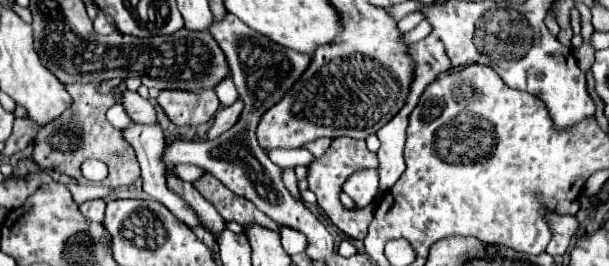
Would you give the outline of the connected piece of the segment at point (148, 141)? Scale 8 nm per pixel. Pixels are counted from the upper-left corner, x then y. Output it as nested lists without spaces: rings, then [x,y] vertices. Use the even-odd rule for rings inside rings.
[[[134,123],[132,127],[124,129],[122,133],[124,133],[126,141],[128,141],[128,143],[134,147],[134,151],[136,151],[136,159],[138,159],[138,165],[140,165],[140,169],[142,169],[144,191],[146,191],[152,199],[164,203],[164,205],[166,205],[182,223],[186,223],[190,229],[196,229],[196,227],[206,229],[206,227],[202,225],[202,219],[198,217],[198,213],[194,213],[194,209],[190,209],[190,205],[186,205],[186,201],[182,201],[182,197],[174,195],[174,193],[168,189],[168,185],[166,185],[166,177],[164,177],[166,165],[164,165],[164,161],[162,161],[162,153],[164,153],[164,149],[166,149],[166,141],[164,141],[164,133],[162,133],[160,125],[140,125],[140,123]]]

